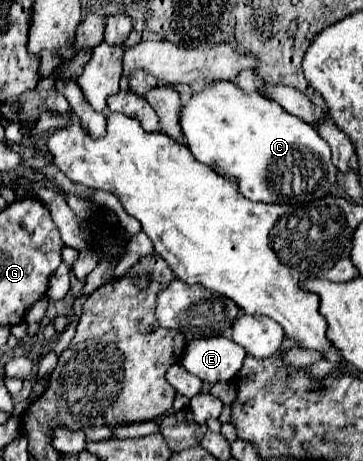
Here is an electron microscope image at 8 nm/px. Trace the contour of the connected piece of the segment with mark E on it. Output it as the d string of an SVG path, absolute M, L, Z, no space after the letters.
M216 336L188 342L180 364L200 380L214 384L234 378L234 374L242 368L244 356L246 352L242 346L230 338Z

